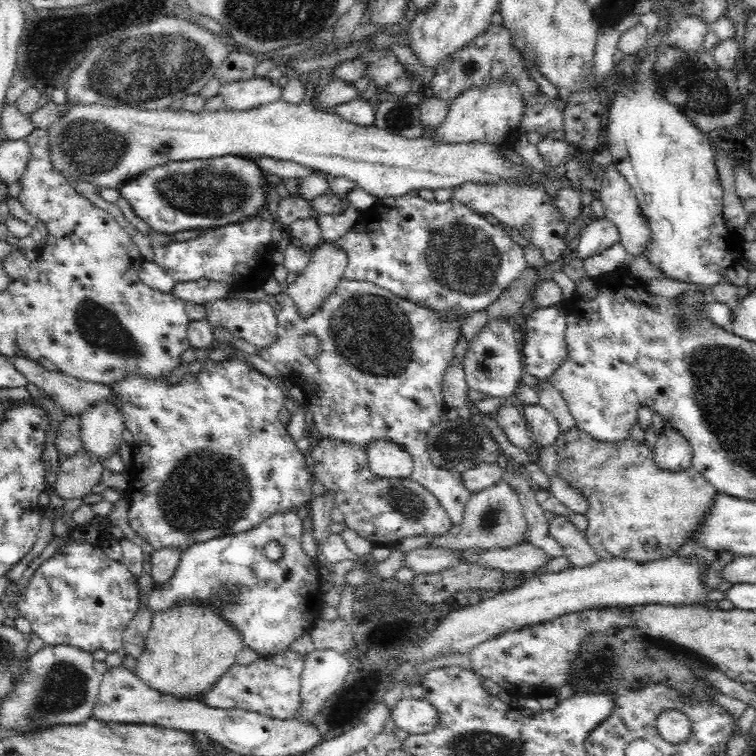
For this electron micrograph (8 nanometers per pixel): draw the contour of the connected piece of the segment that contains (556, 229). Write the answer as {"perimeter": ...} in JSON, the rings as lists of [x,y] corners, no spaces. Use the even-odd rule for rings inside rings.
{"perimeter":[[[462,184],[454,188],[453,196],[462,204],[469,206],[476,214],[488,214],[499,222],[515,228],[530,244],[542,251],[543,258],[550,264],[555,262],[567,249],[565,235],[567,224],[554,205],[552,196],[542,188],[517,188],[515,184]]]}

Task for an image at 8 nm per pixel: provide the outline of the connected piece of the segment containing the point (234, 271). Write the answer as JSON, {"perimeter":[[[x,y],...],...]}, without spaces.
{"perimeter":[[[247,219],[242,222],[232,223],[222,227],[210,228],[192,239],[181,242],[169,242],[164,245],[153,244],[154,261],[166,274],[176,282],[210,281],[222,283],[228,289],[238,291],[256,290],[264,286],[264,282],[273,276],[275,264],[272,255],[276,252],[272,241],[272,226],[264,219]]]}

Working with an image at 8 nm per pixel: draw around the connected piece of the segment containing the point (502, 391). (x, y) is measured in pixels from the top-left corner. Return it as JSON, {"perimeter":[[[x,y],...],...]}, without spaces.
{"perimeter":[[[497,321],[486,324],[470,341],[462,360],[465,381],[470,390],[479,391],[486,397],[493,398],[506,398],[517,392],[520,378],[522,378],[522,356],[514,336],[514,328],[509,321]]]}

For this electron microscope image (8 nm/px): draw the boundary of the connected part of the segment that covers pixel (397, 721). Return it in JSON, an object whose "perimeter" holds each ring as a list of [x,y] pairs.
{"perimeter":[[[405,695],[391,712],[396,729],[408,735],[427,734],[434,730],[439,721],[437,710],[426,699],[414,699]]]}

